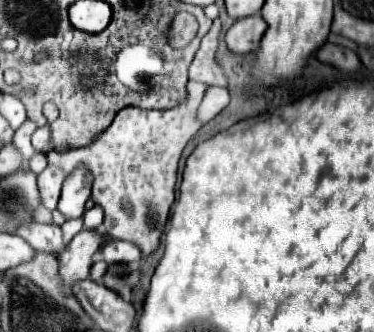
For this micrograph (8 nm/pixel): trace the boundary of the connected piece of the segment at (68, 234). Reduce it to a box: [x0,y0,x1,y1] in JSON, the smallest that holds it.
[61,217,83,245]

